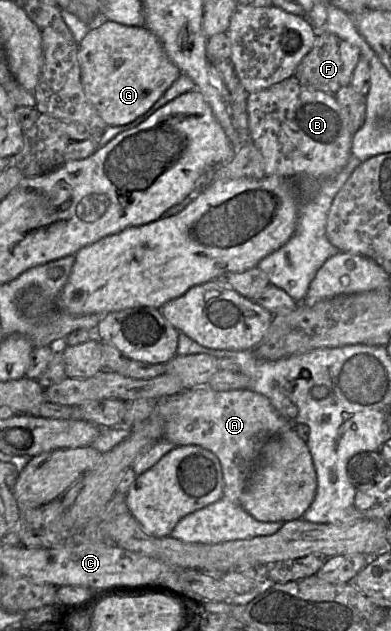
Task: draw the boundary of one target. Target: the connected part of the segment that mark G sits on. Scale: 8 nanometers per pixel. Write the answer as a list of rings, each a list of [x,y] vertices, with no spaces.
[[[100,20],[89,26],[78,48],[85,96],[108,126],[128,124],[145,114],[181,75],[181,71],[167,57],[159,39],[144,25],[128,26]]]

